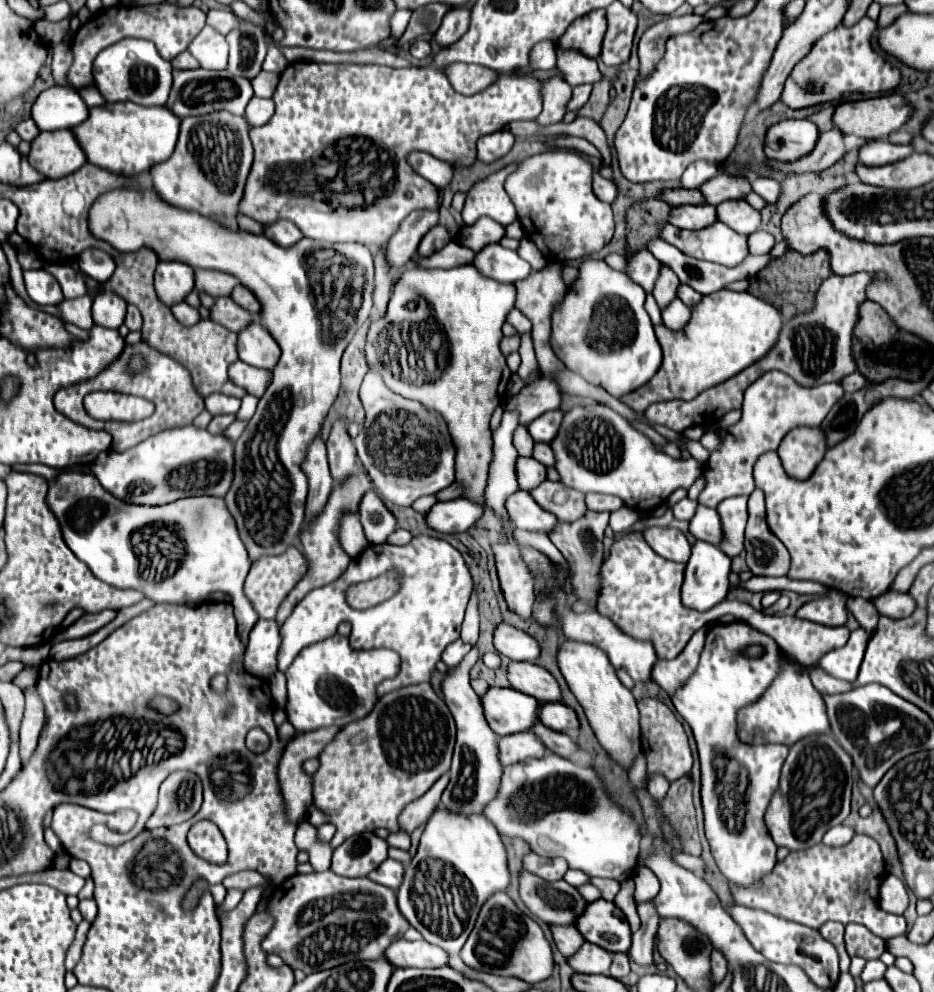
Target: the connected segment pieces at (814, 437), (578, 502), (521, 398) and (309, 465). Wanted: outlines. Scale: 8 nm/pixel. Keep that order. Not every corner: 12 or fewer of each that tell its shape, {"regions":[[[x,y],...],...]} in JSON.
{"regions":[[[793,428],[779,444],[787,474],[807,480],[827,452],[819,428]],[[545,480],[529,494],[561,522],[587,510],[585,494]],[[537,378],[503,402],[527,426],[557,410],[561,390],[551,378]],[[315,438],[303,470],[309,478],[305,520],[323,512],[333,488],[325,442]]]}

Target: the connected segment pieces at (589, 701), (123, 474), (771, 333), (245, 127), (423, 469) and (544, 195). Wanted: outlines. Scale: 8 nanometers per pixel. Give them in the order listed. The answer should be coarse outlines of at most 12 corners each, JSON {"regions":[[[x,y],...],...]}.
{"regions":[[[567,640],[559,670],[599,744],[629,770],[639,710],[597,646]],[[189,424],[91,472],[129,504],[225,496],[233,440]],[[719,290],[683,330],[655,326],[663,364],[619,400],[691,400],[763,358],[783,318]],[[187,116],[171,158],[151,168],[171,206],[235,214],[253,162],[249,124]],[[359,388],[359,460],[399,506],[455,480],[445,420],[389,392]],[[547,150],[517,164],[505,190],[525,236],[549,260],[613,238],[593,166]]]}

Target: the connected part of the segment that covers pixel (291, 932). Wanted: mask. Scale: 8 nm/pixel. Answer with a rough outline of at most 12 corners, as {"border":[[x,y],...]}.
{"border":[[295,874],[261,942],[305,974],[381,958],[407,920],[369,878]]}

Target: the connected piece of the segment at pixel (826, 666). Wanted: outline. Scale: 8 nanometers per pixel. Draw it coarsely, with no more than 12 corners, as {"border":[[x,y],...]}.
{"border":[[867,630],[851,632],[843,648],[827,652],[819,666],[853,682],[859,674]]}

